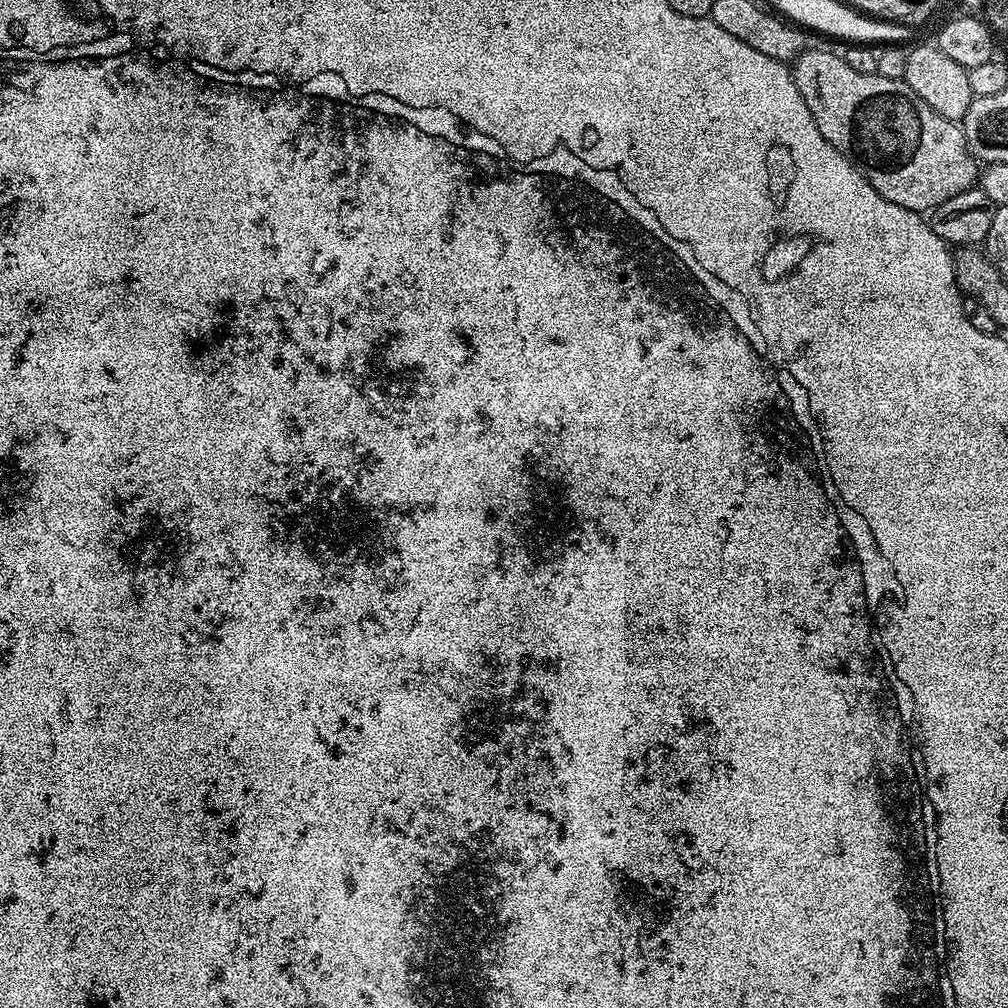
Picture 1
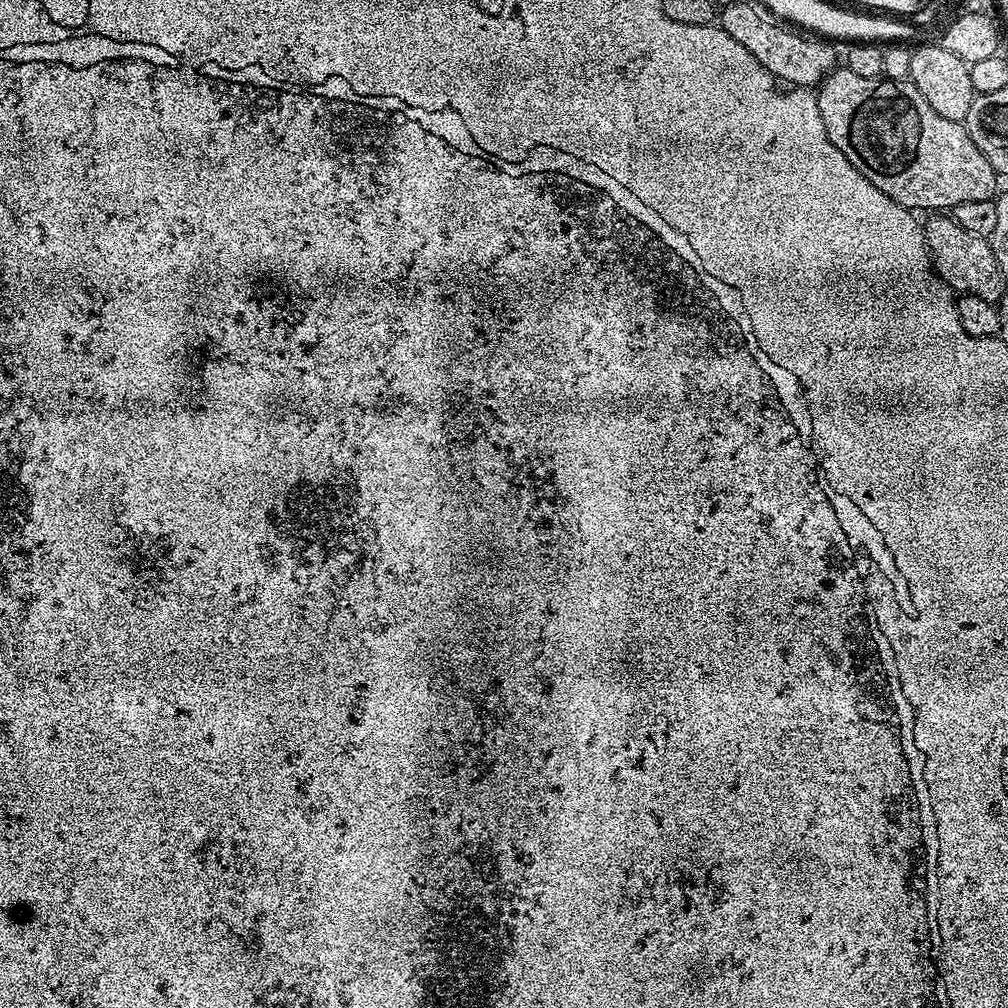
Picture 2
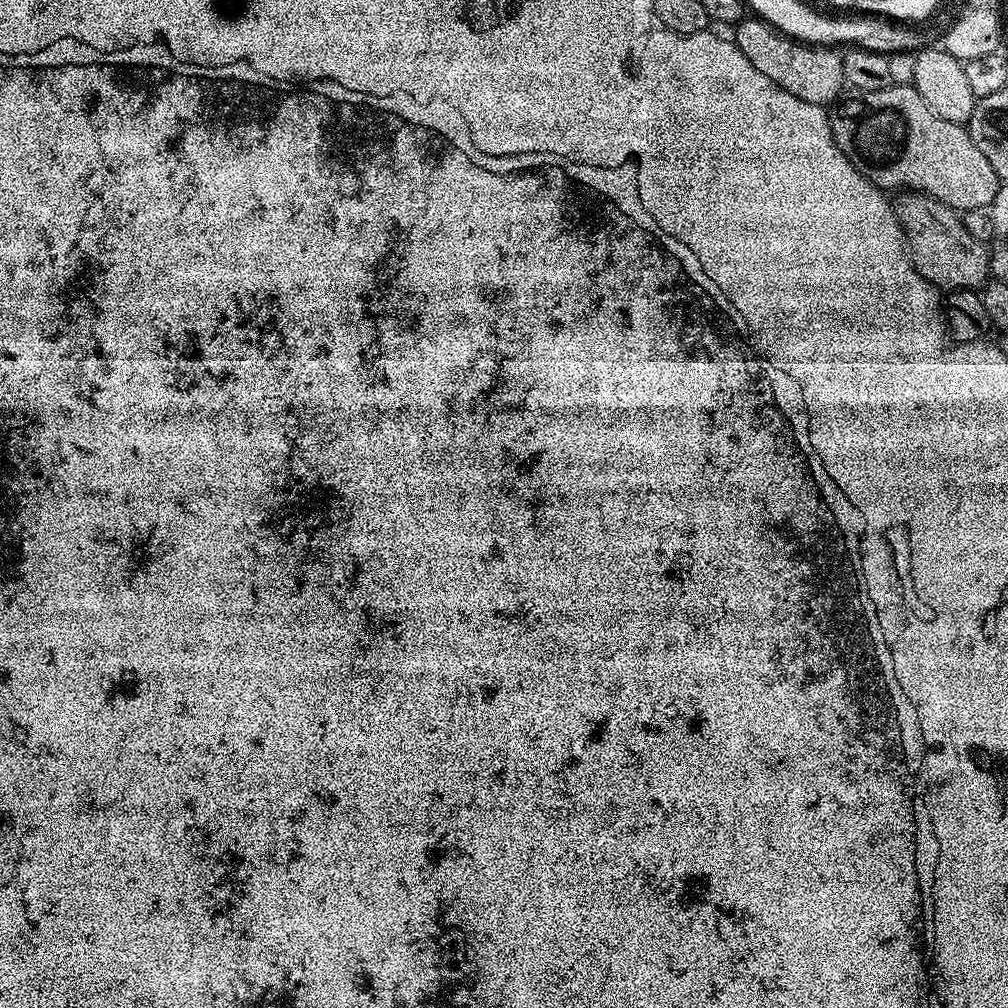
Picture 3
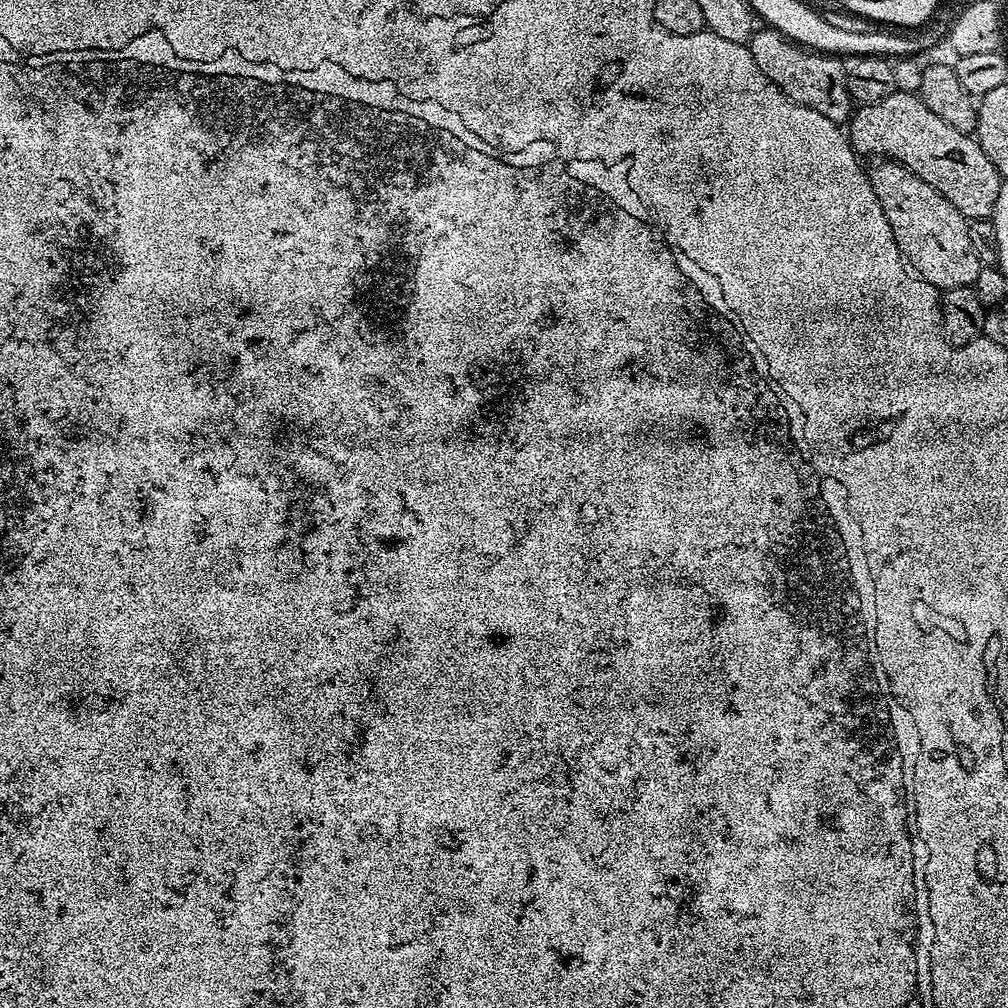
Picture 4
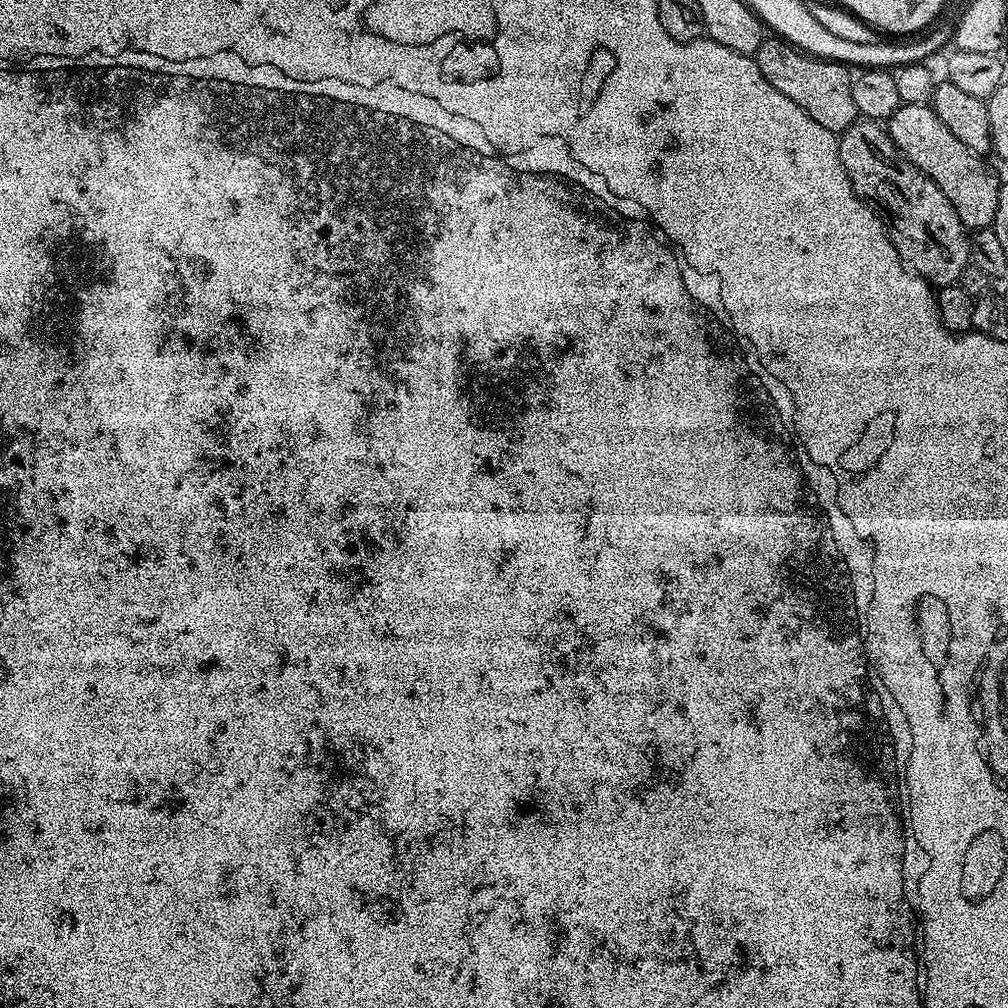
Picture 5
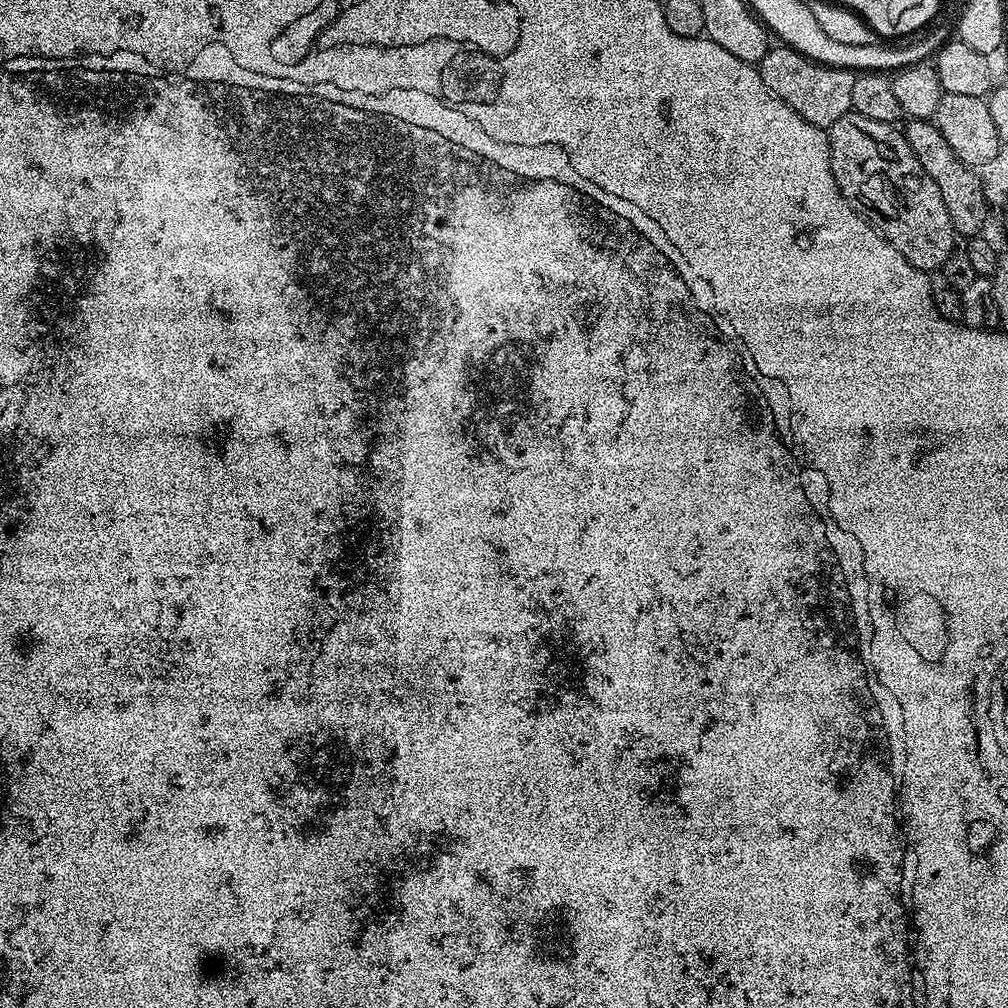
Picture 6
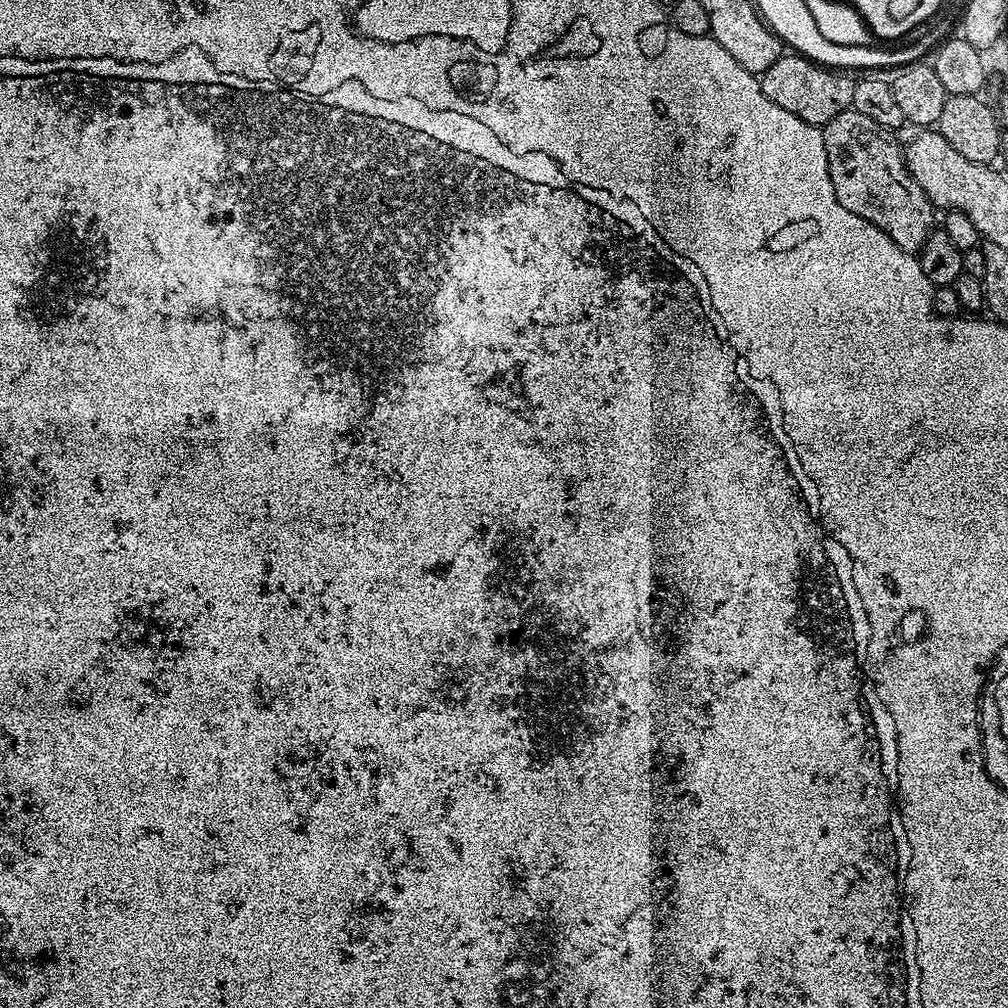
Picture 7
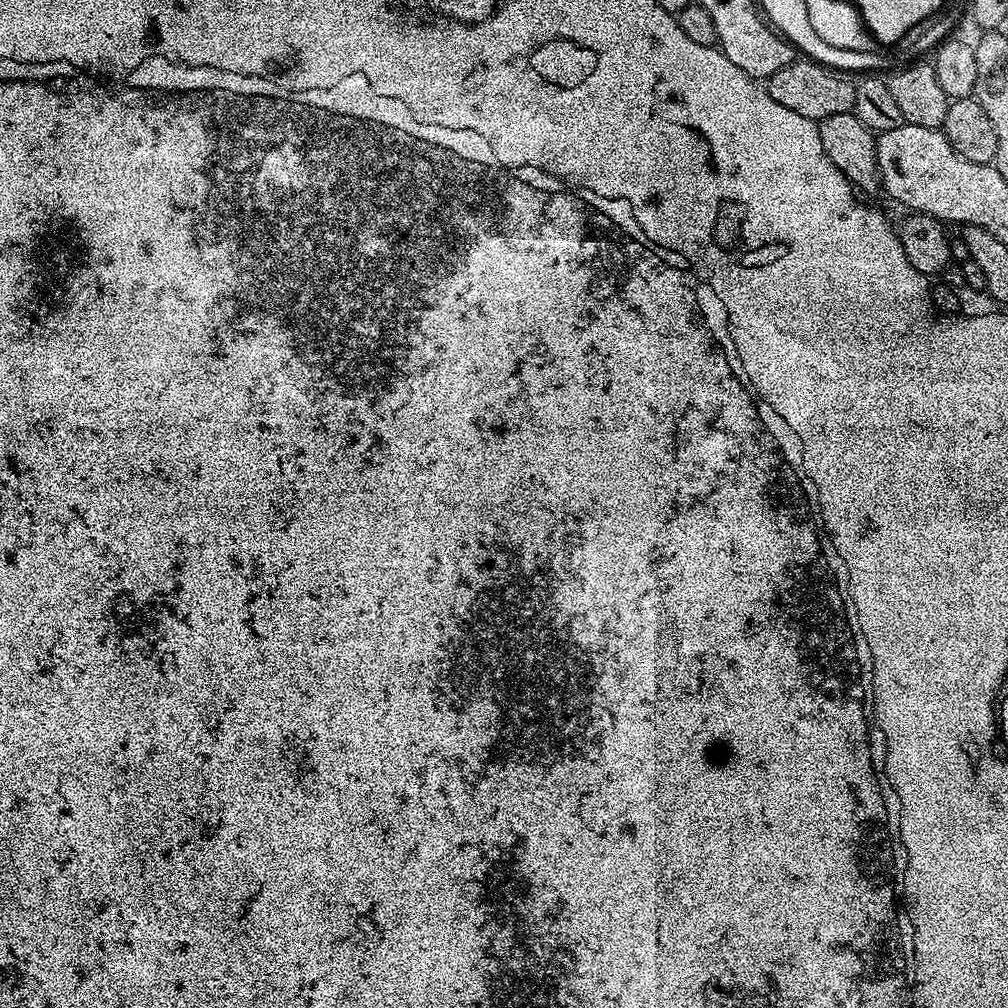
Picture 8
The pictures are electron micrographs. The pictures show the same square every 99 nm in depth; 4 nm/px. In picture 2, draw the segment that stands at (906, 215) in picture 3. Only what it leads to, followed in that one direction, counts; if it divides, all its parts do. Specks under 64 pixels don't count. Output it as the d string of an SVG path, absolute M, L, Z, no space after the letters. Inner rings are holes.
M932 214L927 221L923 221L924 244L928 247L928 254L932 258L932 266L937 274L947 282L953 293L965 296L986 298L986 302L997 305L1006 295L1006 277L998 266L998 258L994 258L991 243L978 234L970 234L970 230L962 230L958 222L954 222L951 215Z

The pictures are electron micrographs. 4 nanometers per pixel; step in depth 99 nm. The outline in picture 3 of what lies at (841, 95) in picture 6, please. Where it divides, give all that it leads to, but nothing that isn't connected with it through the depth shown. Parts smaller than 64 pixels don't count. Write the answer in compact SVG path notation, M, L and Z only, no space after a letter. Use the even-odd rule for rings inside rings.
M741 19L735 25L734 42L738 46L738 50L742 50L742 54L746 54L746 59L757 70L762 70L762 74L766 74L766 78L770 78L770 82L774 82L782 90L794 94L794 98L802 98L802 102L814 102L821 106L831 105L845 91L846 85L842 70L844 58L835 47L813 46L793 40L792 37L785 36L771 24L767 24L765 20L748 19Z

